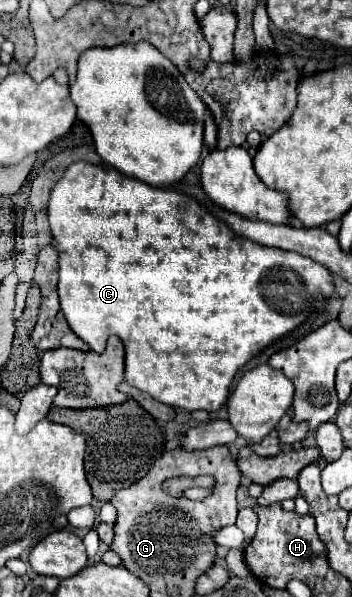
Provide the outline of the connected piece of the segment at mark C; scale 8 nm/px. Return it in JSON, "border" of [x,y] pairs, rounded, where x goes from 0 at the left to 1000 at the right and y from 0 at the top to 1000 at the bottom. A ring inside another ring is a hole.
{"border":[[[253,271],[202,275],[185,285],[179,298],[145,318],[134,355],[139,355],[139,375],[145,375],[156,415],[168,419],[162,491],[168,503],[173,503],[173,519],[179,519],[196,546],[270,590],[293,590],[298,573],[315,559],[338,563],[355,580],[355,640],[366,640],[372,647],[429,660],[440,670],[452,670],[474,680],[491,680],[491,683],[520,683],[531,690],[548,690],[548,687],[611,690],[611,687],[622,687],[645,673],[651,647],[685,613],[696,613],[719,600],[741,596],[776,573],[804,570],[804,566],[827,563],[844,549],[855,549],[884,533],[884,526],[906,516],[906,499],[940,503],[952,496],[952,472],[946,472],[940,456],[923,446],[912,446],[844,422],[810,422],[793,415],[764,415],[764,412],[741,412],[730,405],[713,405],[707,399],[690,399],[685,392],[662,389],[634,369],[622,369],[560,332],[548,332],[514,318],[491,318],[491,315],[463,318],[463,315],[418,312],[401,302],[344,295],[327,281],[293,281],[293,278],[270,278]],[[514,338],[531,338],[537,352],[509,352],[503,342],[514,342]]]}

